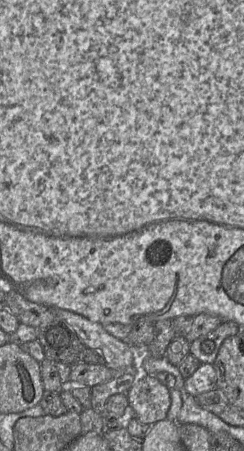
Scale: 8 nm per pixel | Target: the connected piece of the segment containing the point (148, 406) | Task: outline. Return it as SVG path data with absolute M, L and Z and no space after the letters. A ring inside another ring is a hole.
M154 375L139 376L127 392L130 415L141 423L153 425L167 419L171 405L170 389Z

